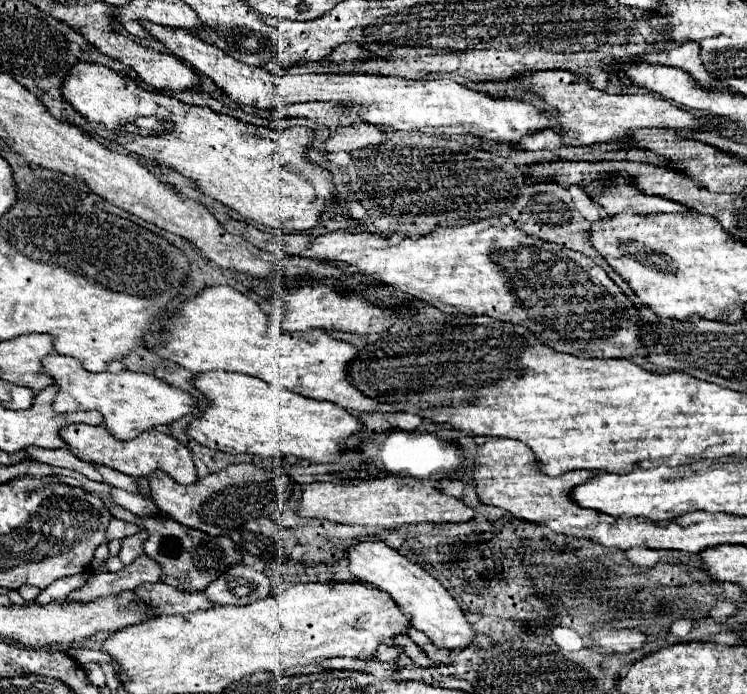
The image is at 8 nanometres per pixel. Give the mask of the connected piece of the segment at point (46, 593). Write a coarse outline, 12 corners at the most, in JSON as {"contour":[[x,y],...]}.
{"contour":[[90,574],[60,578],[44,588],[34,602],[64,600],[84,586]]}

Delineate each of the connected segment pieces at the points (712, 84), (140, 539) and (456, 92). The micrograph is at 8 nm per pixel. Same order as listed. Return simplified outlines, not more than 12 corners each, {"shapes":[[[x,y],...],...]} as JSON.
{"shapes":[[[696,42],[668,44],[664,52],[650,50],[638,58],[676,66],[706,88],[722,88],[700,62]],[[148,532],[122,540],[122,550],[118,558],[122,564],[132,562],[144,552]],[[140,22],[240,106],[336,102],[356,120],[516,146],[552,124],[452,80],[276,76]]]}

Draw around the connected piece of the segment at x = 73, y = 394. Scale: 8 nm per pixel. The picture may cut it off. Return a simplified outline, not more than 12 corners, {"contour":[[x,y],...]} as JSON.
{"contour":[[50,354],[56,412],[98,410],[116,440],[196,412],[198,400],[138,372],[82,370]]}

